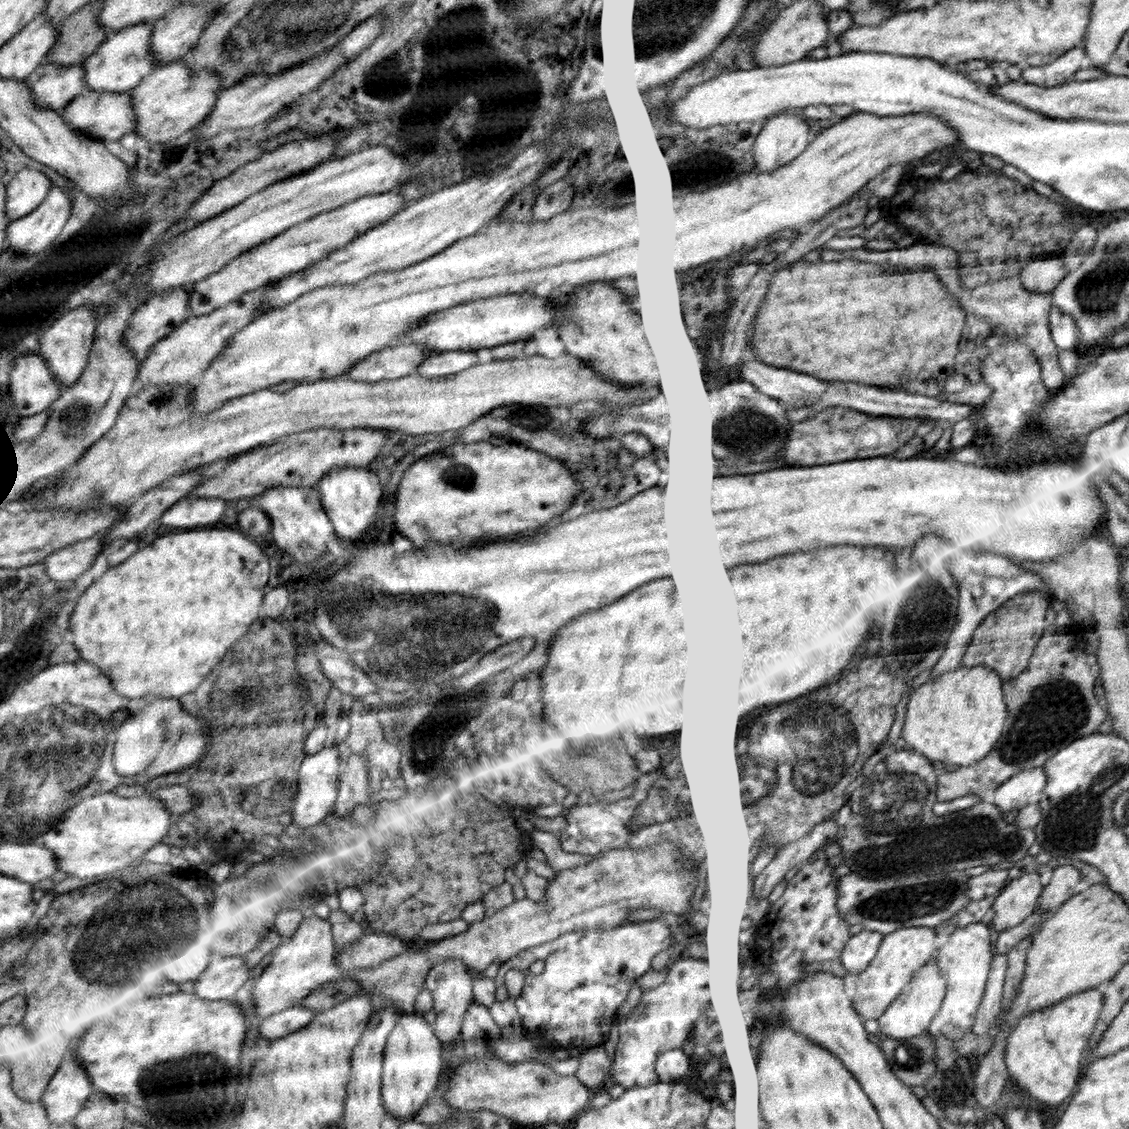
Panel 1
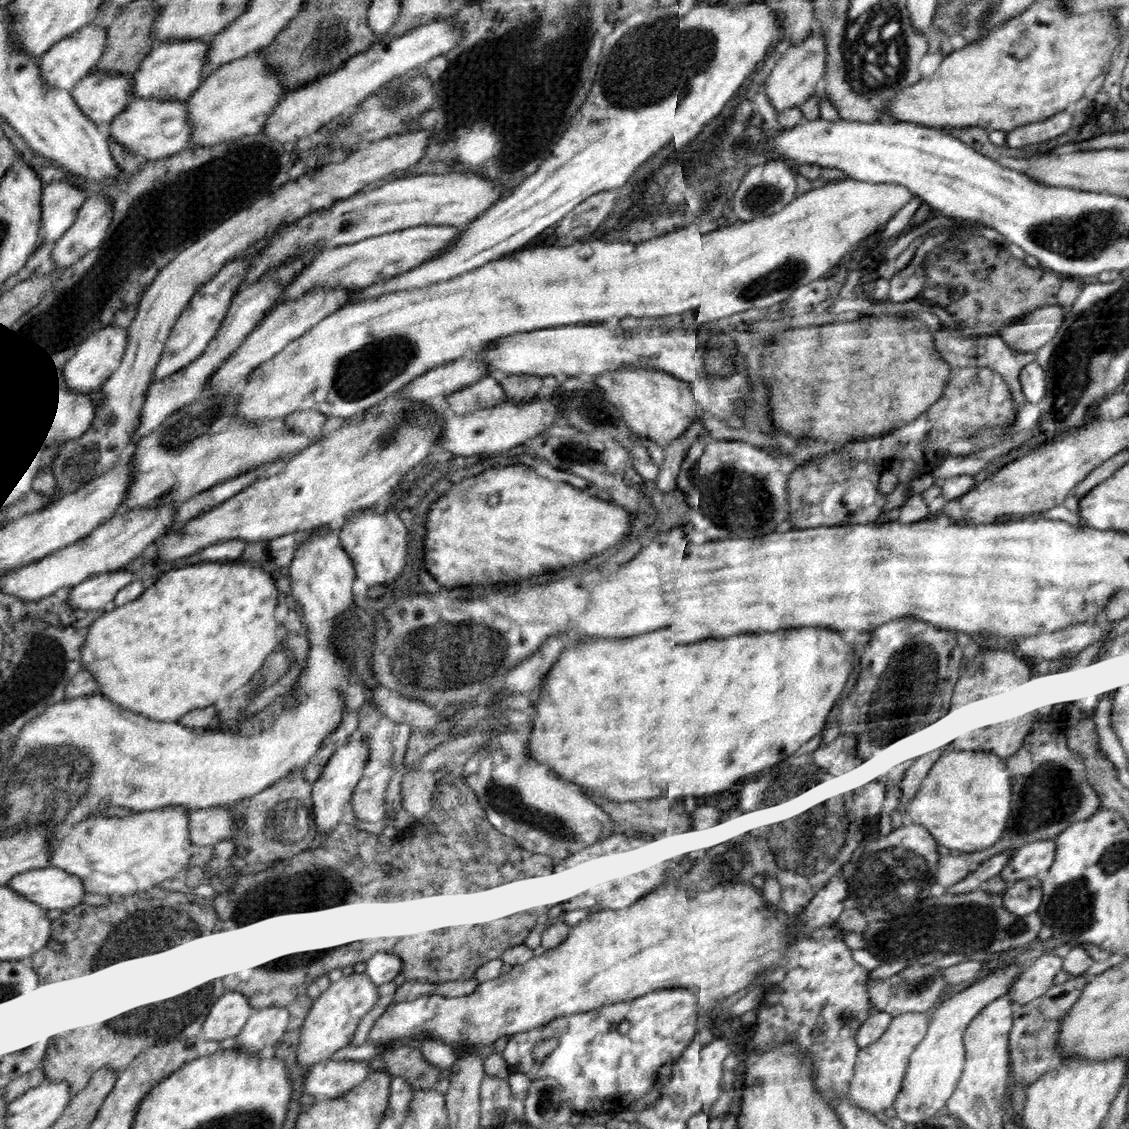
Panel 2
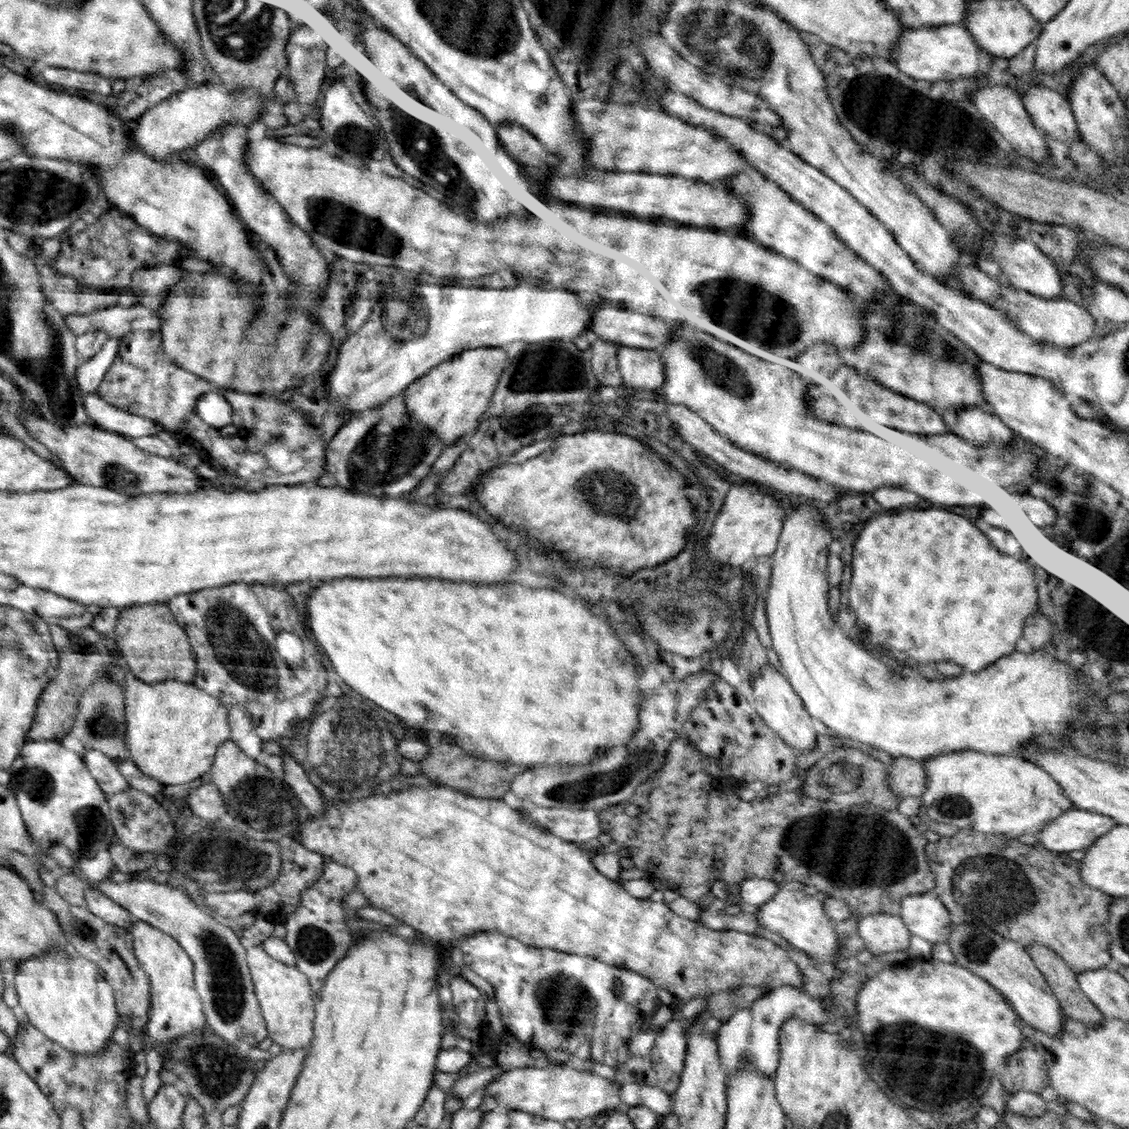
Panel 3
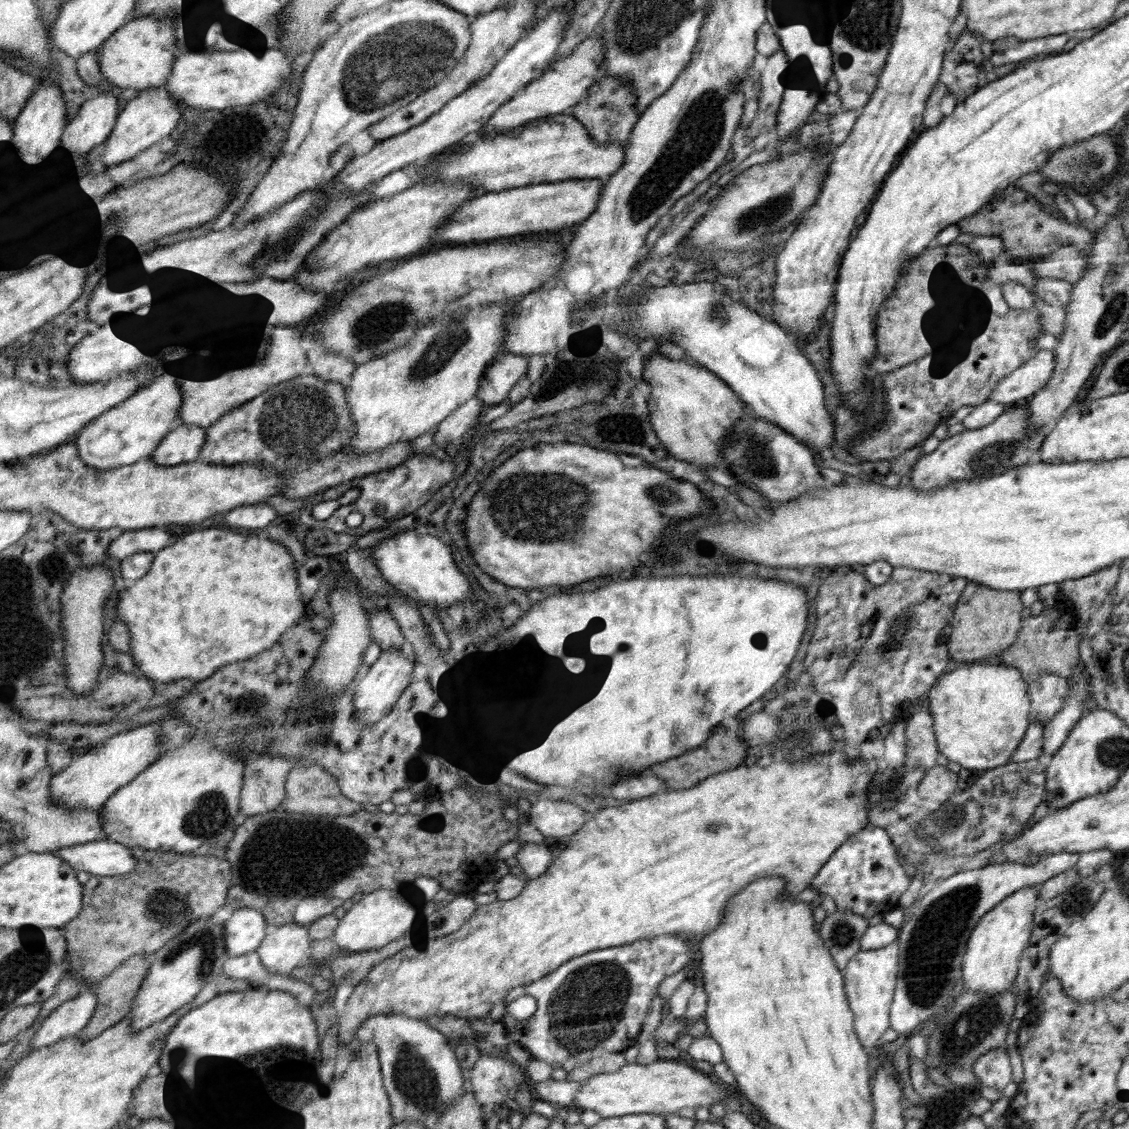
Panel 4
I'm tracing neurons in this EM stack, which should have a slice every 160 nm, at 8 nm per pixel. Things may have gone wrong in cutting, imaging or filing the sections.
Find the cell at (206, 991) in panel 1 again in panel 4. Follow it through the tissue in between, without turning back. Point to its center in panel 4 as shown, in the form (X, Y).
(282, 949)

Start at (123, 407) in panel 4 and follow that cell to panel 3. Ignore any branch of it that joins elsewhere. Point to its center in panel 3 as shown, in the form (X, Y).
(1035, 408)

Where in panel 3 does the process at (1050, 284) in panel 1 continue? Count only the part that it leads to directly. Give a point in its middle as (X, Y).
(71, 297)

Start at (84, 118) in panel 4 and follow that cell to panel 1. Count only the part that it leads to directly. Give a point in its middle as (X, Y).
(23, 194)

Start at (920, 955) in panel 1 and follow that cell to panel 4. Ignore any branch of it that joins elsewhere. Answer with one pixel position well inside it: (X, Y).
(869, 978)

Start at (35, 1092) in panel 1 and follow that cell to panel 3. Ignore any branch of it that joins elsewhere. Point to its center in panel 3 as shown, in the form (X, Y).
(1062, 980)

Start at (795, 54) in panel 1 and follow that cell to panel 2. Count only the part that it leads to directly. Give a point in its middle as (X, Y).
(797, 75)

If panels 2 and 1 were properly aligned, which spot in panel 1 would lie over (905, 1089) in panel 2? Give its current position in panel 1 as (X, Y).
(897, 1005)

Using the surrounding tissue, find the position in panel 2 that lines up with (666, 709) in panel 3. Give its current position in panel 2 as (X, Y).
(474, 747)

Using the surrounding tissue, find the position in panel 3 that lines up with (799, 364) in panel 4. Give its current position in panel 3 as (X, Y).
(323, 377)

